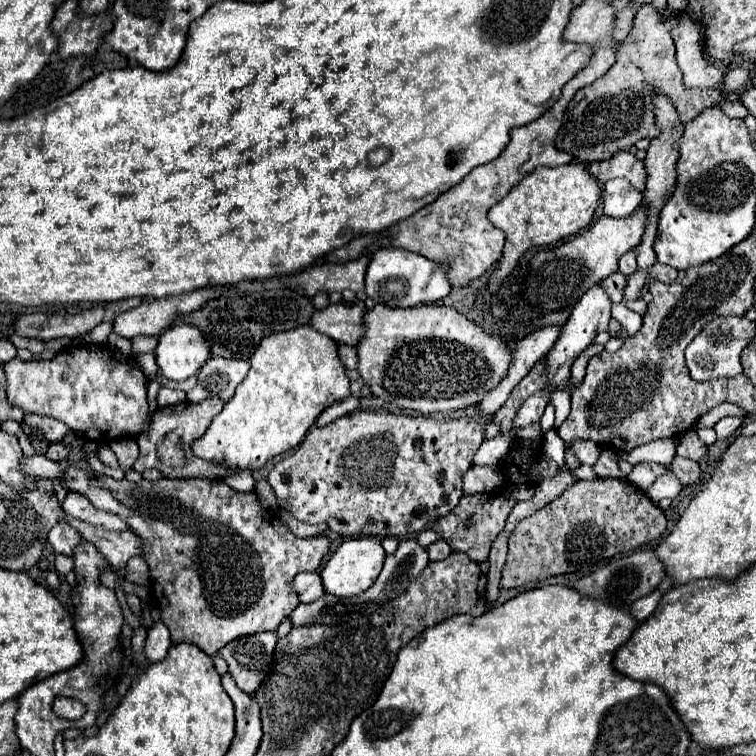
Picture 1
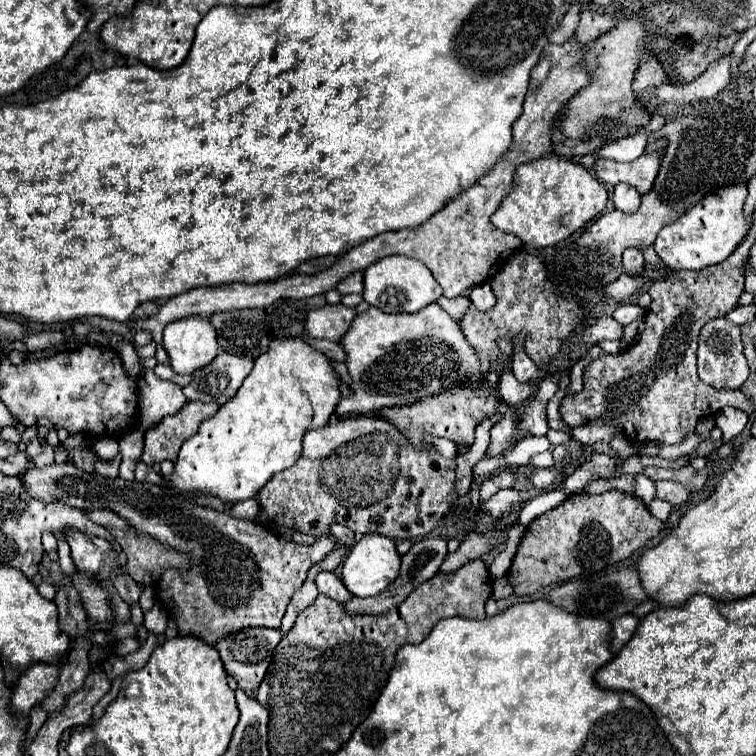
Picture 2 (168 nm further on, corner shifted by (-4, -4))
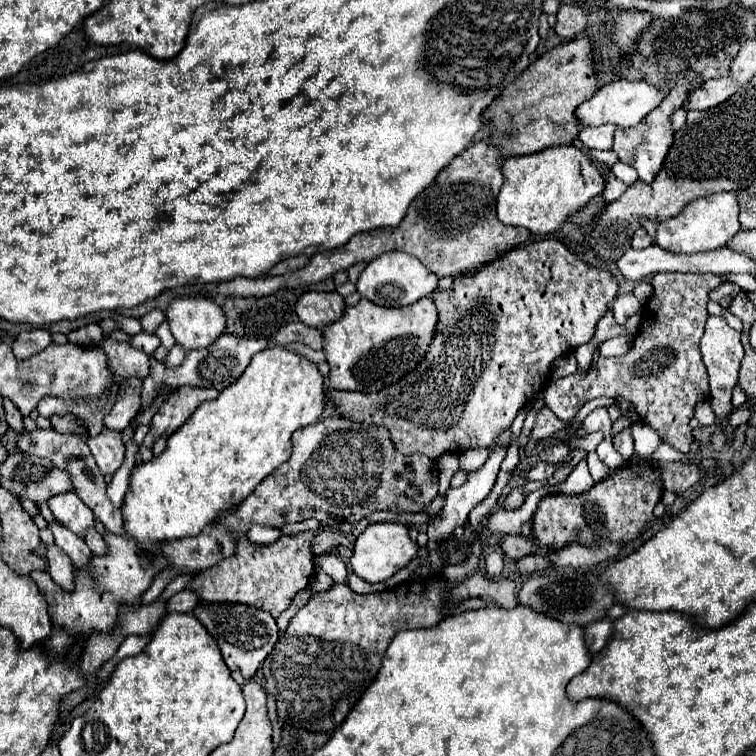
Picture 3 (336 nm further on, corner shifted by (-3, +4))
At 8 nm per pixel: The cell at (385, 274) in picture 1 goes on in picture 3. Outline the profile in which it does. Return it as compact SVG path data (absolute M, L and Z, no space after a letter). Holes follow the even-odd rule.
M391 251L373 259L357 281L357 291L375 305L383 305L383 307L413 305L415 301L429 297L435 289L437 289L437 275L427 271L425 265L419 263L419 259L415 259L413 255L399 251Z

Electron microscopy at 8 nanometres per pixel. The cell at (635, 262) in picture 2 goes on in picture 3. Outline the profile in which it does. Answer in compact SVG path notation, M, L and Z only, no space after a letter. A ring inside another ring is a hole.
M639 229L639 231L633 235L631 247L635 247L635 249L645 249L645 247L649 247L651 243L653 243L651 235L647 235L647 231L645 231L645 229Z

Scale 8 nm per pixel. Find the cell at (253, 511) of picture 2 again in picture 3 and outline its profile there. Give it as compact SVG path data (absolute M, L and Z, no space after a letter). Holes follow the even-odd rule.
M253 525L247 533L247 537L251 539L253 545L271 545L281 537L281 529L271 529L271 527L261 527L261 525Z

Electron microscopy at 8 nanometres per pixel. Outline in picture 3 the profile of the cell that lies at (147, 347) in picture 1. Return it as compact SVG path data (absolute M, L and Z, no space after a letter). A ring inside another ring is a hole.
M153 309L145 317L141 317L141 325L147 333L153 333L163 321L165 321L165 313L161 309Z

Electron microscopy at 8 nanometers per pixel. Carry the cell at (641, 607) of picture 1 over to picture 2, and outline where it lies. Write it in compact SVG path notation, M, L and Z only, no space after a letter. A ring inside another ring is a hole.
M632 613L622 615L612 621L612 651L614 653L618 653L630 641L630 635L634 635L638 623L640 623L640 619Z

